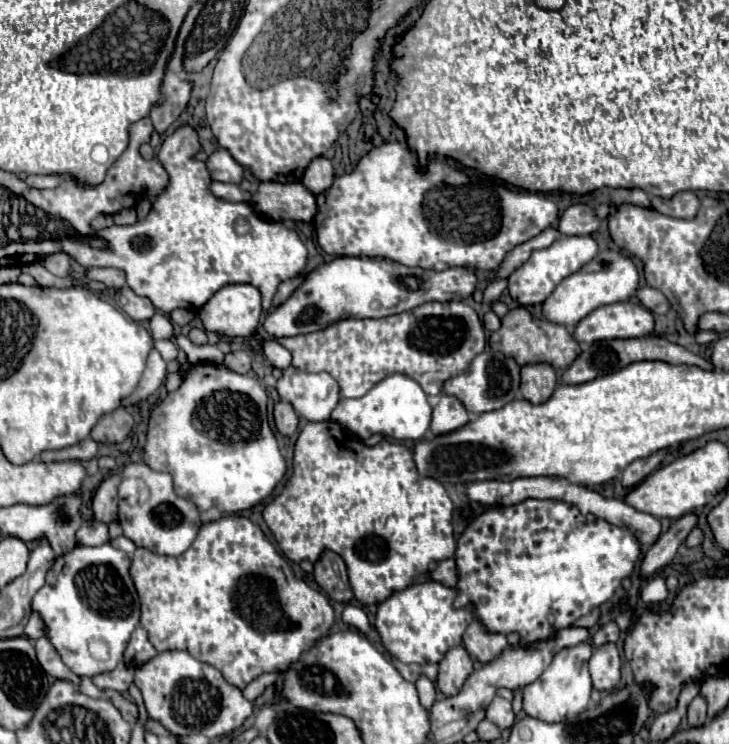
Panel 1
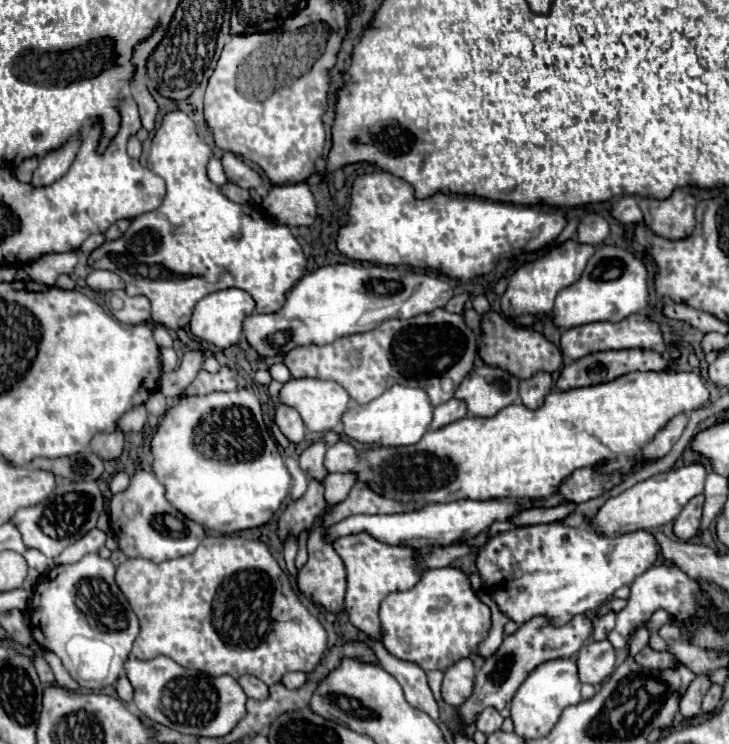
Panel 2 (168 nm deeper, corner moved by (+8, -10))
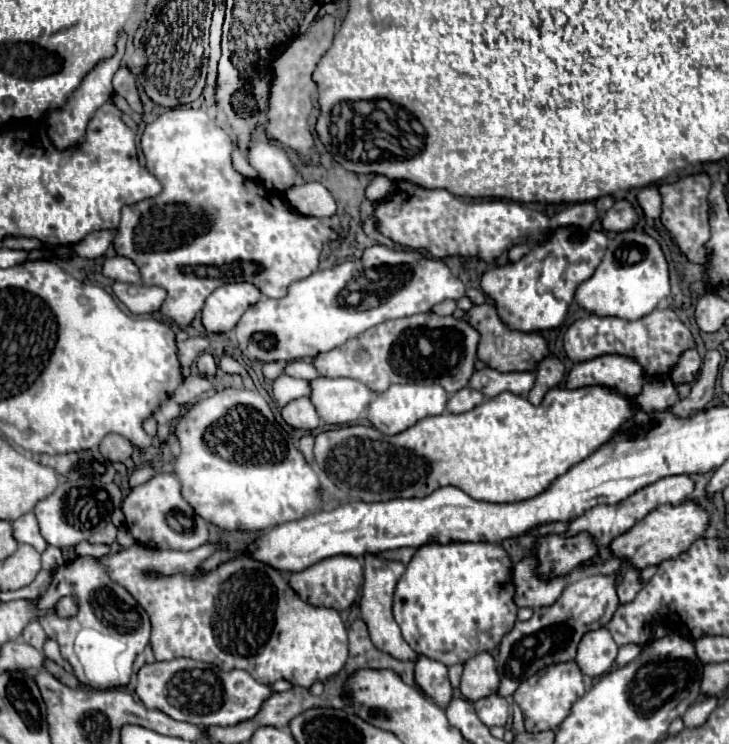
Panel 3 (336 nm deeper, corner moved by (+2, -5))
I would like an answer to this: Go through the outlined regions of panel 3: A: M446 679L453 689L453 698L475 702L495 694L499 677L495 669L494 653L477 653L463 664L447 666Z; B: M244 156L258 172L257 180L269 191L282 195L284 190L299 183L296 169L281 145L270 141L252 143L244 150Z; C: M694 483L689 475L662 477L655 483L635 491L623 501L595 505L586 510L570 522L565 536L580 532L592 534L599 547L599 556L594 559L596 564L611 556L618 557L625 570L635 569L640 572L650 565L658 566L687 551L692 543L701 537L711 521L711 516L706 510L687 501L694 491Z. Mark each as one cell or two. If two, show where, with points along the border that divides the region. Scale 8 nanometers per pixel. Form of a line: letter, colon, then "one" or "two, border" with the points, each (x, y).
A: two, border (463, 664), (458, 684), (461, 697)
B: one
C: two, border (687, 501), (675, 505), (660, 504), (648, 512), (607, 545), (609, 556)

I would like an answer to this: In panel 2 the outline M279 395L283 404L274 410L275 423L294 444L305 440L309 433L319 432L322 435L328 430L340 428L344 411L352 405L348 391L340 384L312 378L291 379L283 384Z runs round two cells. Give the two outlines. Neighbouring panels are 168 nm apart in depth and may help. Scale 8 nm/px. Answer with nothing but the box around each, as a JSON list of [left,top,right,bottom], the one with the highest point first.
[[279,378,352,435],[275,404,308,443]]

